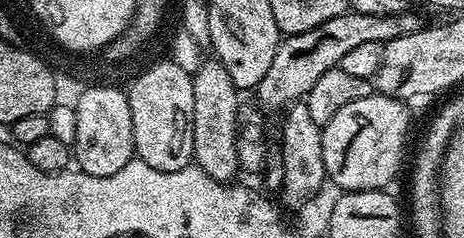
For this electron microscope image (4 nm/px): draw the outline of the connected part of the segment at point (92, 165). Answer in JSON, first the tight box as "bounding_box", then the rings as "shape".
{"bounding_box":[72,83,135,177],"shape":[[[107,83],[91,84],[91,89],[86,89],[79,95],[78,101],[73,102],[76,111],[76,139],[72,146],[72,157],[77,168],[88,175],[107,177],[116,175],[124,163],[135,160],[134,136],[132,135],[132,111],[130,110],[130,98],[125,88],[117,89],[117,84]]]}

